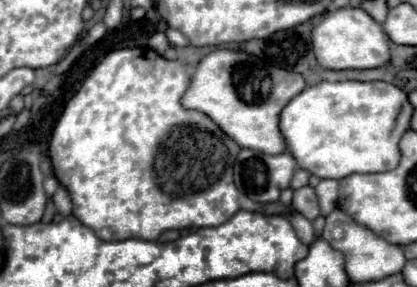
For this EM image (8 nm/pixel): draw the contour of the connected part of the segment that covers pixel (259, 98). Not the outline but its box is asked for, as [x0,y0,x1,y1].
[182,50,306,154]

